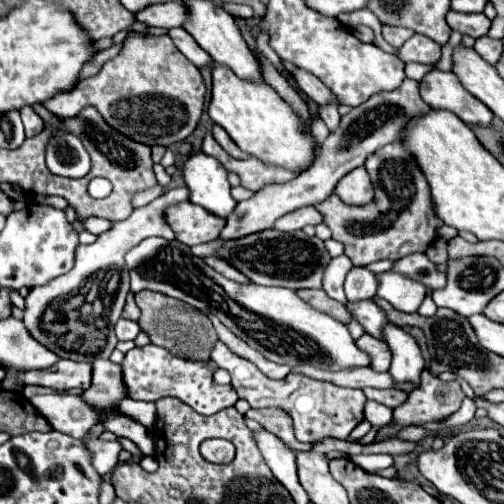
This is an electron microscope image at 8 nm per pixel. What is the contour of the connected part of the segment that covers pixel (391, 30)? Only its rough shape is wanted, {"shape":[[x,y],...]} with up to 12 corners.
{"shape":[[382,26],[388,44],[400,48],[414,32],[402,26]]}

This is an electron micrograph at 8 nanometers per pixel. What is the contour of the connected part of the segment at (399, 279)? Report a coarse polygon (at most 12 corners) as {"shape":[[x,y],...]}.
{"shape":[[396,272],[377,274],[376,296],[416,312],[426,288]]}

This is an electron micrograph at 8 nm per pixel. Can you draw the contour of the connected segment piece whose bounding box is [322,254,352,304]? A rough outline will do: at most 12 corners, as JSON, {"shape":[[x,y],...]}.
{"shape":[[346,256],[332,258],[324,270],[324,292],[348,302],[344,296],[346,272],[352,268]]}

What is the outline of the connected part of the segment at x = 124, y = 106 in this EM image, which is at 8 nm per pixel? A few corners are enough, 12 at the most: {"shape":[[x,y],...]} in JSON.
{"shape":[[184,28],[128,32],[96,76],[42,106],[96,106],[148,146],[188,138],[214,66]]}

